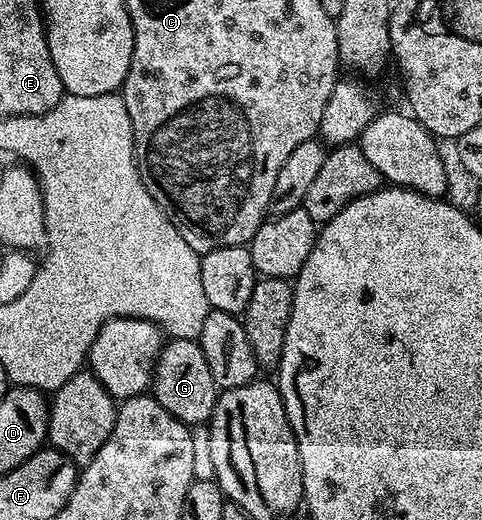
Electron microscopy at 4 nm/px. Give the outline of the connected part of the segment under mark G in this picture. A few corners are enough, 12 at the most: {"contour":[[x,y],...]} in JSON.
{"contour":[[196,339],[164,341],[153,397],[192,428],[220,393]]}

